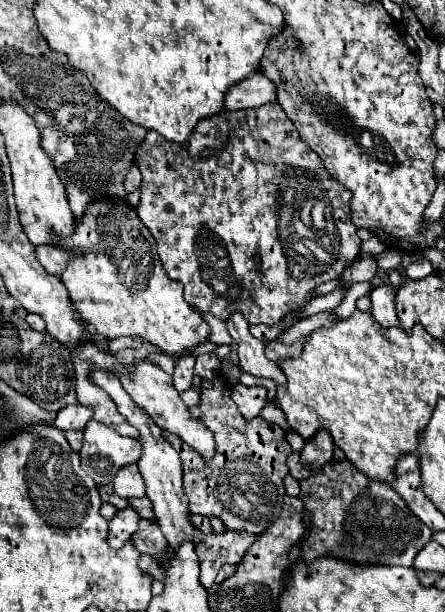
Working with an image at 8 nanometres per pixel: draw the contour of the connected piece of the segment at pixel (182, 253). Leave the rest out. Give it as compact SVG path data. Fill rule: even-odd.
M272 101L272 105L262 105L258 109L254 109L254 117L250 115L248 117L248 111L236 111L236 113L222 113L222 115L212 115L210 121L220 121L218 129L206 129L200 125L196 125L190 133L190 141L188 141L188 147L184 145L176 145L172 141L166 141L162 139L158 133L154 131L148 131L144 141L140 143L140 149L136 151L136 163L142 171L142 187L140 187L140 203L136 207L138 211L138 217L144 221L144 225L152 231L154 239L156 239L156 245L158 245L158 255L160 255L160 261L162 261L162 267L166 269L168 277L170 279L176 279L176 281L182 281L184 283L184 299L198 307L200 311L204 313L212 313L216 315L218 319L226 321L234 311L240 311L244 313L246 321L248 323L266 323L266 325L274 325L278 323L288 311L292 309L298 309L302 307L306 301L310 301L312 297L312 291L316 285L320 283L326 283L326 281L332 281L336 279L342 269L346 265L350 265L358 255L360 255L360 237L358 237L358 227L352 225L352 219L350 219L350 199L352 199L352 193L348 193L348 189L344 189L322 165L320 161L320 155L316 151L312 151L304 141L300 141L300 135L296 133L296 127L294 123L286 117L284 109L280 105L276 105L276 101ZM206 149L210 149L210 157L200 157L200 153L204 153ZM322 201L324 203L324 215L322 215L322 221L324 225L316 225L314 223L314 205ZM296 221L302 221L304 223L304 231L298 233L294 223ZM254 255L260 255L262 259L262 265L260 269L254 265L252 257Z

